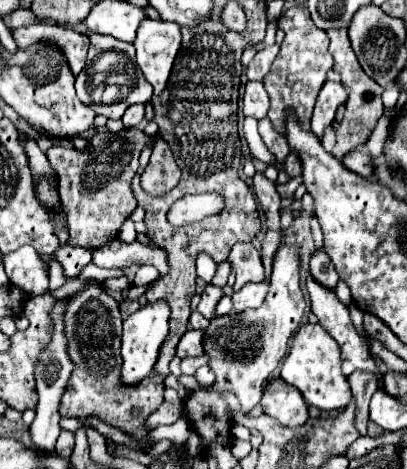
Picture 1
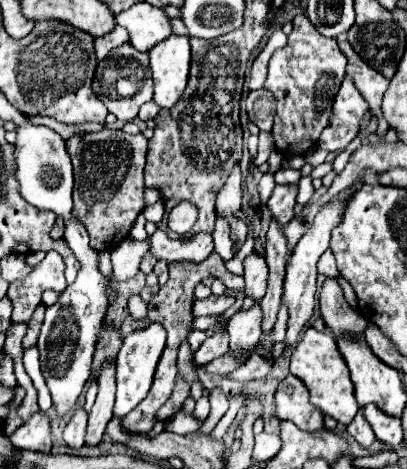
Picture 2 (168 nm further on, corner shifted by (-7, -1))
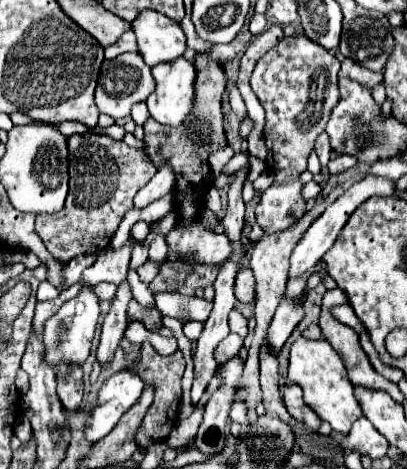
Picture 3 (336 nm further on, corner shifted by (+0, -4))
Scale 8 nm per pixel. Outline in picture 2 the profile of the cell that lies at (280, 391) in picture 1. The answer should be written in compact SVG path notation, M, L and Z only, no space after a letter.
M288 375L280 383L274 399L280 419L292 421L304 431L318 431L324 427L322 411L308 401L308 389L298 377Z

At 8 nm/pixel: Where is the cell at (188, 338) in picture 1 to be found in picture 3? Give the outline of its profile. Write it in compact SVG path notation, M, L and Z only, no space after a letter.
M229 334L225 340L221 340L221 344L215 348L213 356L217 360L217 364L223 364L225 360L229 360L231 356L235 356L243 346L243 340L237 334Z

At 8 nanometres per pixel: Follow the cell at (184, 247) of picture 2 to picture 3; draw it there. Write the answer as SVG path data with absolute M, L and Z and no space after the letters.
M195 222L189 228L173 228L165 236L169 252L177 254L181 260L185 256L193 256L197 264L221 264L229 254L229 242L225 234L213 234Z

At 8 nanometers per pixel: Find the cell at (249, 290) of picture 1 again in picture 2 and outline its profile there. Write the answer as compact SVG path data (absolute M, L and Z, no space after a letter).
M256 303L252 309L240 309L228 323L230 335L230 353L238 357L240 353L250 355L260 339L260 305Z

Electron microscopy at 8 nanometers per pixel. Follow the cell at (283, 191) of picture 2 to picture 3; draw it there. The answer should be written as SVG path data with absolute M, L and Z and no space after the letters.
M305 34L281 38L281 44L261 56L255 64L251 88L265 108L263 134L269 148L266 163L275 174L273 184L263 192L255 208L257 222L267 234L289 228L305 214L305 200L301 198L303 182L299 180L299 174L307 168L315 138L325 130L329 114L337 104L337 74L339 60L317 42L307 40Z

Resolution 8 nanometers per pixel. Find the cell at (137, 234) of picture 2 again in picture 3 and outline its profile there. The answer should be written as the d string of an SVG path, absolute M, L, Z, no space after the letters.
M167 166L159 168L157 174L137 192L137 196L135 196L135 208L143 210L151 202L155 202L155 200L163 198L165 194L169 194L173 190L173 186L175 186L173 172Z

